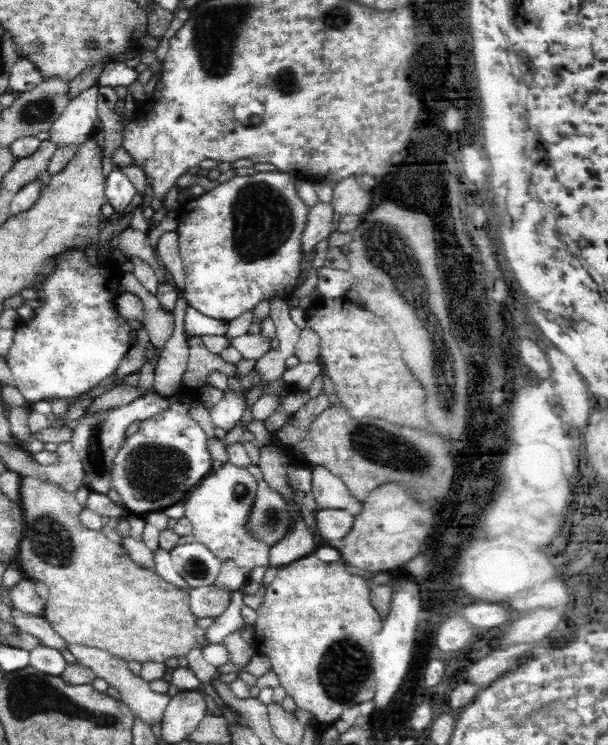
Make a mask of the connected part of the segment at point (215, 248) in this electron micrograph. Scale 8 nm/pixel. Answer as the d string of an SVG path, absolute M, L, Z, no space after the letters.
M280 171L256 172L254 175L239 176L234 175L233 178L218 184L216 188L205 192L198 197L198 200L192 198L187 200L186 204L182 204L182 212L178 216L178 228L176 234L179 236L180 254L184 265L185 287L182 289L184 297L187 299L192 307L198 312L215 318L216 320L234 320L238 316L242 316L244 312L252 310L256 304L260 304L260 300L274 300L274 298L288 298L290 294L296 289L296 282L300 274L300 268L303 262L302 258L302 234L304 233L304 226L308 220L309 206L303 203L296 193L295 187L296 178L288 173Z

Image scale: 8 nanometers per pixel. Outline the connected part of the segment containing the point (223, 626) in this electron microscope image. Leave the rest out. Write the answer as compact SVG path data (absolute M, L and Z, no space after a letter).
M241 590L231 591L230 602L227 604L226 610L213 619L212 625L205 629L205 637L208 643L222 643L232 632L242 630L247 626L241 616L242 596Z

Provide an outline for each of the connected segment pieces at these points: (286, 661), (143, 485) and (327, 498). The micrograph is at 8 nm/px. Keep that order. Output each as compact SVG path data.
M310 554L307 557L301 558L287 566L280 568L277 572L277 576L273 581L266 586L264 592L263 601L260 607L256 610L258 619L253 624L254 634L254 645L256 646L257 652L260 652L270 661L270 670L273 670L279 678L279 684L282 685L287 696L291 696L294 699L296 707L300 710L306 710L313 714L313 722L315 724L334 724L340 719L340 714L344 712L344 708L350 708L372 700L372 694L374 694L374 674L372 674L372 668L370 668L370 654L372 654L372 645L370 640L375 634L380 632L382 628L383 619L379 616L379 612L375 609L375 606L371 602L369 577L363 573L346 572L347 564L344 559L337 560L337 562L321 562L315 554Z
M182 390L172 395L167 401L167 407L142 422L138 431L127 437L118 450L111 470L111 486L120 494L124 508L132 514L142 516L152 511L163 511L176 503L183 503L187 494L211 474L213 459L208 451L209 438L189 413L193 400L190 391Z
M316 466L316 469L312 470L311 492L315 496L318 509L345 509L352 498L348 487L340 478L333 476L322 466Z

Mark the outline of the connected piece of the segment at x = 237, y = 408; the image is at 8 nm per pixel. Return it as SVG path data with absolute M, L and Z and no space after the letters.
M223 390L222 399L212 408L208 408L212 422L218 428L229 432L242 418L247 404L244 402L242 391Z

